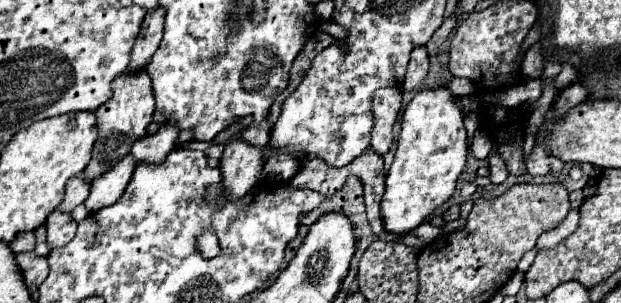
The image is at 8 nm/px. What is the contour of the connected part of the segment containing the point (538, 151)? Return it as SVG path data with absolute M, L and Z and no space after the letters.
M536 144L534 146L534 152L532 156L526 158L526 168L530 174L534 176L546 176L546 174L556 174L564 168L564 162L560 158L554 158L554 156L548 156L546 154L546 148L544 144Z

